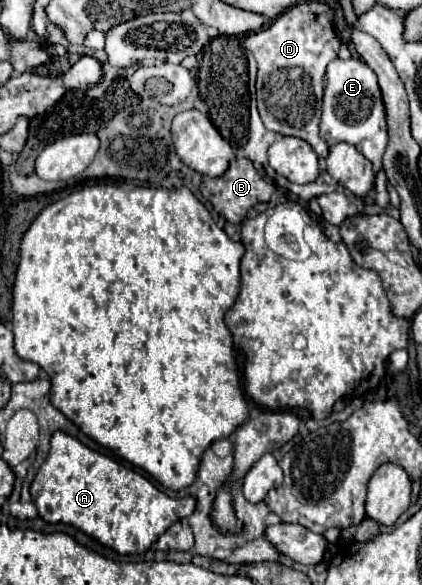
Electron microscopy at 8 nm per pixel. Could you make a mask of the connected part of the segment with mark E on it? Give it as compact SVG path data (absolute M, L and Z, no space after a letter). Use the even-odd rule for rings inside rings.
M357 58L333 60L327 66L327 88L323 96L321 138L331 146L337 142L353 144L371 164L373 172L381 170L381 158L387 146L387 116L375 72Z

